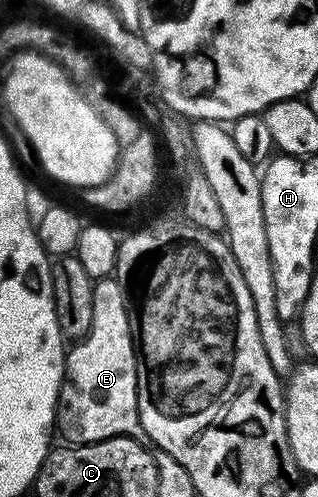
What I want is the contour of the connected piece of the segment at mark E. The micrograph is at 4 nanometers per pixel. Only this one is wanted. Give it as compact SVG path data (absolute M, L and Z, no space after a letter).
M115 279L93 284L93 322L87 334L67 350L64 381L56 400L55 428L73 445L89 445L111 437L144 437L138 415L136 351L124 288Z

